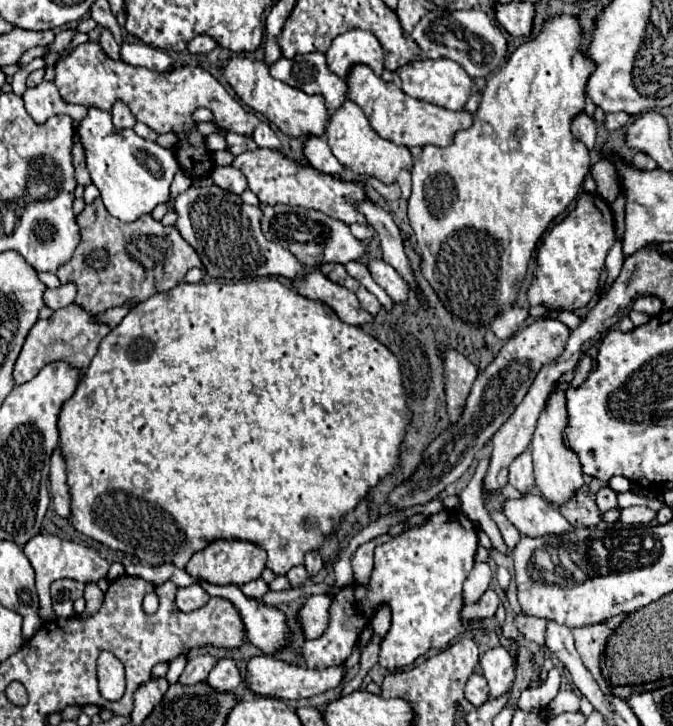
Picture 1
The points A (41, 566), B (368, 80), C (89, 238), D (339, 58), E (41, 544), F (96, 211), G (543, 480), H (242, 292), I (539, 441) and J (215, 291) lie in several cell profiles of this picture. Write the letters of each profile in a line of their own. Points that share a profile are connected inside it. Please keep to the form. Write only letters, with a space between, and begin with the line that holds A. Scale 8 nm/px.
A E
B
C F
D
G I
H J

